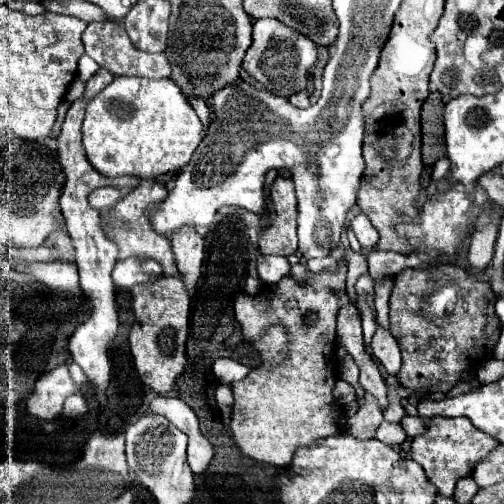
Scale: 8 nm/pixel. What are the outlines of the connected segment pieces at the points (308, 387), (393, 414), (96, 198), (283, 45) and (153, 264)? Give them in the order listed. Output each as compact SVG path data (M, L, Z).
M342 258L336 272L308 272L306 284L298 284L294 278L290 280L290 276L286 276L278 284L264 286L254 296L240 294L236 298L236 320L248 342L262 336L268 324L284 324L284 328L292 332L290 356L280 368L260 366L250 370L244 380L232 384L234 414L230 428L244 456L264 464L288 466L298 446L342 432L332 420L334 408L338 408L332 388L338 380L336 316L340 304L350 304L346 294L346 272L346 260Z
M392 402L392 404L388 406L388 410L384 412L384 418L386 418L388 422L400 422L404 416L406 416L406 412L404 412L404 408L402 408L400 402Z
M106 186L106 188L100 188L100 190L94 190L88 200L94 208L98 210L106 210L106 208L112 208L118 200L122 198L122 192L118 188L112 188L112 186Z
M260 18L254 22L252 48L248 48L242 68L266 90L288 98L294 92L306 90L306 80L316 64L316 54L316 44L312 44L312 40L308 40L300 32L280 24L280 20Z
M140 256L120 260L112 272L112 280L120 288L132 288L136 284L152 284L162 276L164 276L162 266L156 260Z

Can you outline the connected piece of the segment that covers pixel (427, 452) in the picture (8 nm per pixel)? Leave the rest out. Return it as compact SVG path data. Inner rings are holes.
M434 416L426 420L426 432L416 436L412 440L412 460L418 462L426 478L438 488L438 494L442 496L452 496L456 482L460 478L466 478L472 474L474 466L482 462L496 446L498 440L482 430L478 430L468 418L446 418L446 416Z

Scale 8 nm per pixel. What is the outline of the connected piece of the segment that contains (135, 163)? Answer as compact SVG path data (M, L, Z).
M116 76L102 92L98 92L92 100L88 100L86 116L82 122L82 136L86 156L100 174L108 178L116 176L156 178L166 172L184 168L190 162L198 144L202 142L204 130L194 108L170 78L148 80L148 78Z

